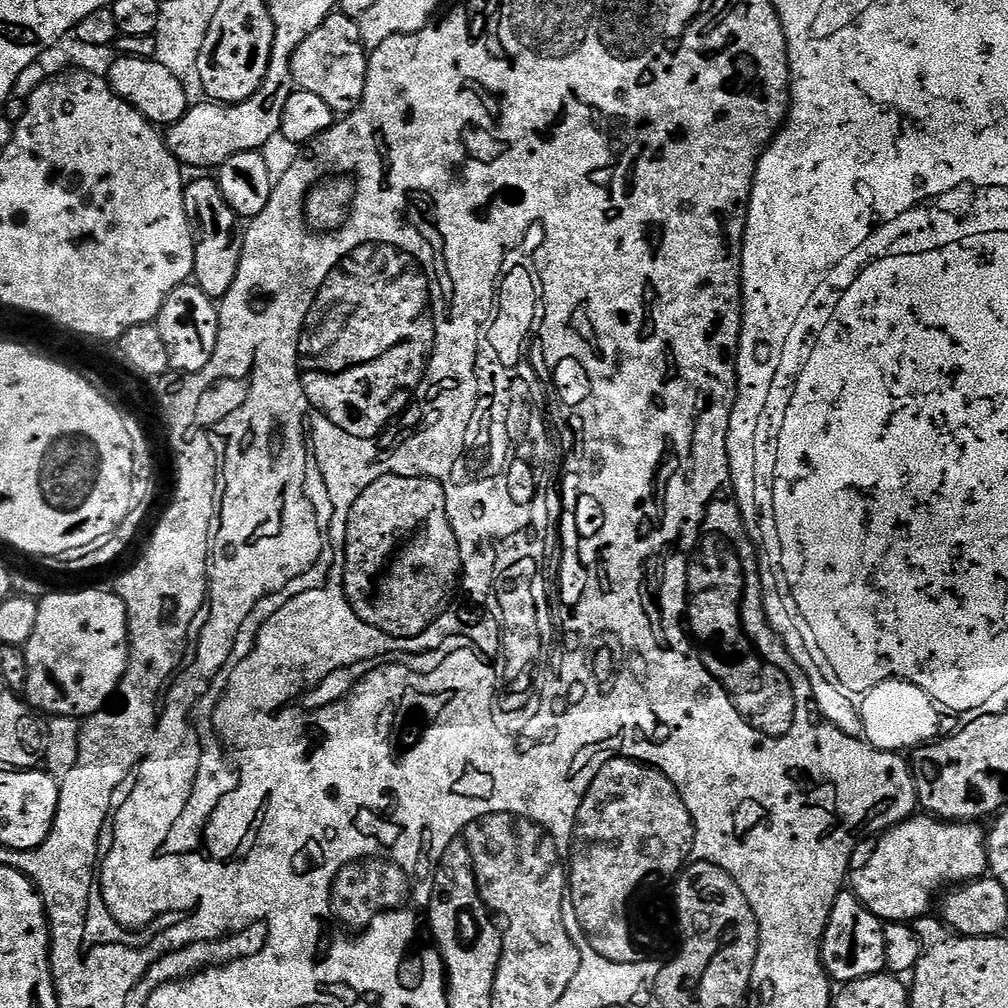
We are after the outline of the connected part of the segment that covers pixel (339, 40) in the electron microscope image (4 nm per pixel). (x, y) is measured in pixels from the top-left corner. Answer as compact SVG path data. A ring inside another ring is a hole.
M331 14L298 48L292 58L293 82L302 92L318 94L326 106L330 106L333 114L347 114L362 102L362 94L366 90L366 74L368 73L369 53L360 37L360 25L351 16Z

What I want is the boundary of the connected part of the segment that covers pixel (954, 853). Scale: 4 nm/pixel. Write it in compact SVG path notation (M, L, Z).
M928 814L913 815L875 841L876 849L868 861L851 873L851 891L881 922L915 922L929 915L928 907L939 888L981 879L989 871L988 841L985 829L980 827L976 822L945 822Z

